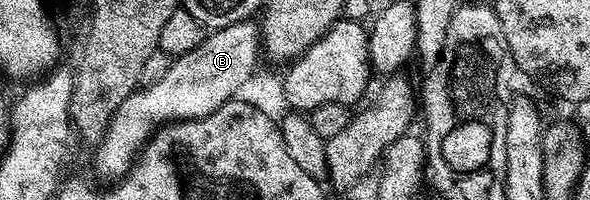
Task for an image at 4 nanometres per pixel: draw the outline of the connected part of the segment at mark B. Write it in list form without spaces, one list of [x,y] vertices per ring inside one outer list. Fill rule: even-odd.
[[[251,19],[238,21],[224,29],[208,32],[203,42],[193,47],[193,51],[174,58],[168,64],[165,75],[157,79],[157,83],[136,88],[134,93],[130,93],[121,103],[121,107],[117,107],[107,132],[99,140],[98,145],[94,146],[96,171],[103,177],[112,177],[111,179],[121,177],[135,164],[139,150],[146,144],[147,137],[156,125],[172,121],[195,121],[199,117],[217,111],[217,107],[232,100],[241,83],[257,68],[255,60],[261,57],[261,29],[256,22],[255,25],[253,22],[254,20]]]

